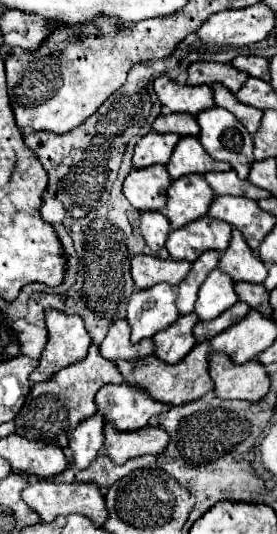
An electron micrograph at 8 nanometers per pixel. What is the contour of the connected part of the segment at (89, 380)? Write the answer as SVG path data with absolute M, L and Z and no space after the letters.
M91 344L89 352L83 360L59 370L51 380L35 384L29 392L27 404L23 412L17 416L17 434L29 440L55 442L61 448L67 448L67 430L75 428L81 420L93 416L97 412L95 394L105 384L121 384L123 376L111 360L105 360L99 354L99 346Z

